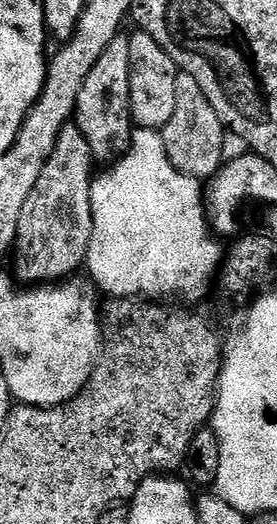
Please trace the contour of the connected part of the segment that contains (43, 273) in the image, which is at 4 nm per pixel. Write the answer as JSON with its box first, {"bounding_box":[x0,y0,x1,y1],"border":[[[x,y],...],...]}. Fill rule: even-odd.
{"bounding_box":[16,123,95,284],"border":[[[74,123],[62,128],[47,165],[27,198],[16,227],[16,277],[25,284],[59,282],[74,275],[88,261],[93,233],[90,186],[95,176],[95,157]]]}

